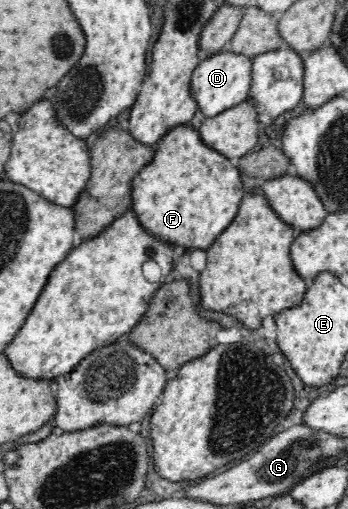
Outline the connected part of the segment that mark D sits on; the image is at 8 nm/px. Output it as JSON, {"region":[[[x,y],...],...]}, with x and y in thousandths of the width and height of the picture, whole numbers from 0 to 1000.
{"region":[[[661,92],[644,94],[629,104],[575,120],[575,128],[555,138],[546,179],[552,193],[569,206],[569,234],[618,230],[675,210],[681,202],[710,196],[724,161],[724,116],[664,100]]]}

